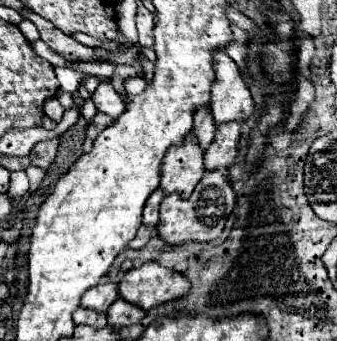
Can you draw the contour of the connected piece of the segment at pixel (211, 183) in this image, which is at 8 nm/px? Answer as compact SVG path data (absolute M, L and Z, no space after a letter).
M212 170L202 176L202 180L196 184L190 198L182 200L178 194L168 194L160 202L160 222L158 222L158 234L168 244L180 244L184 240L200 240L210 242L218 238L224 230L224 224L236 204L236 194L232 190L232 184L228 176L222 170Z

